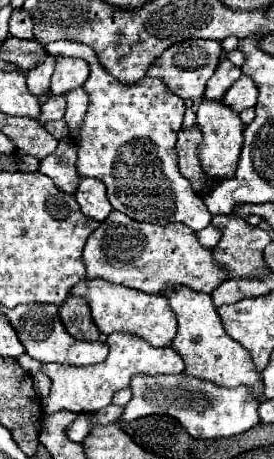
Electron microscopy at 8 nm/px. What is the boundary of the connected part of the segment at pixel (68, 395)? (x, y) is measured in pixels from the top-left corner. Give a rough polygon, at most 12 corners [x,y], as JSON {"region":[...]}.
{"region":[[108,335],[100,365],[44,363],[44,411],[100,411],[136,375],[182,373],[170,347]]}

